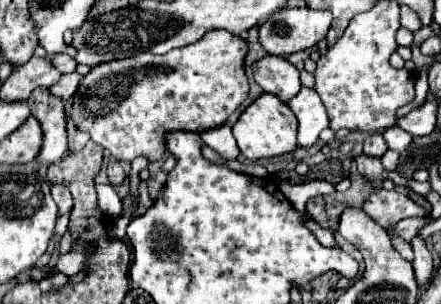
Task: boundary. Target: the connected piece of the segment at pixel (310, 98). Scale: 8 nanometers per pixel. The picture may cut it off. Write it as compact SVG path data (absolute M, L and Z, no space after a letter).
M301 87L301 91L287 103L289 109L295 113L299 121L299 133L297 133L297 143L301 147L311 147L317 143L319 133L327 129L329 119L327 111L317 95L315 89Z

